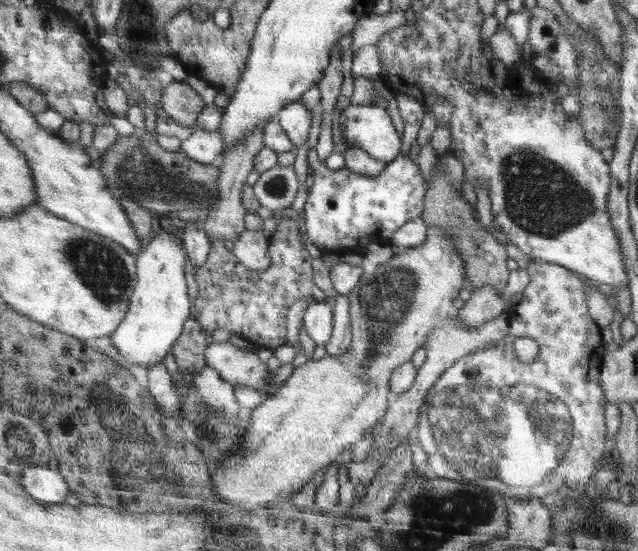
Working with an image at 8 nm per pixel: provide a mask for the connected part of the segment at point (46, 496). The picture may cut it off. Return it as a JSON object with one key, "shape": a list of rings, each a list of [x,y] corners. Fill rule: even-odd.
{"shape":[[[47,465],[25,469],[25,476],[19,478],[19,480],[31,495],[48,504],[65,502],[67,495],[71,492],[63,473],[59,473],[59,471],[55,471],[53,467],[47,467]]]}

